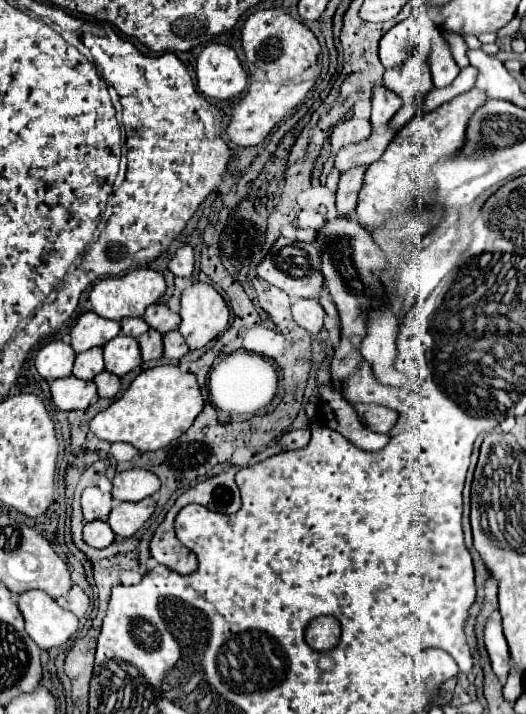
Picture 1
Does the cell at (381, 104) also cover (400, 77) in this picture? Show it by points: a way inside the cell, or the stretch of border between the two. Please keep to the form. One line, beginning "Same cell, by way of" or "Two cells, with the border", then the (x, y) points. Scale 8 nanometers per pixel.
Two cells, with the border (381, 82), (383, 83), (383, 86), (385, 88), (388, 88), (388, 91), (395, 92), (396, 95), (399, 95), (403, 103)

